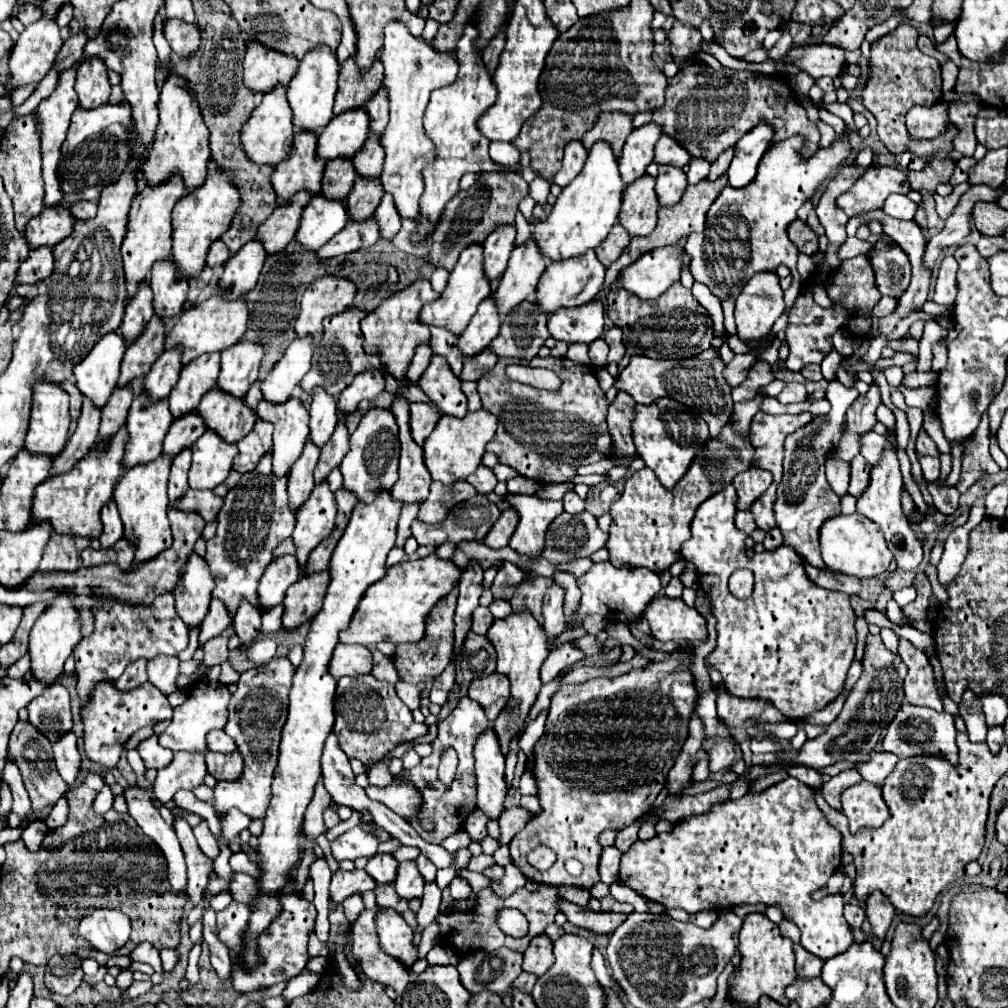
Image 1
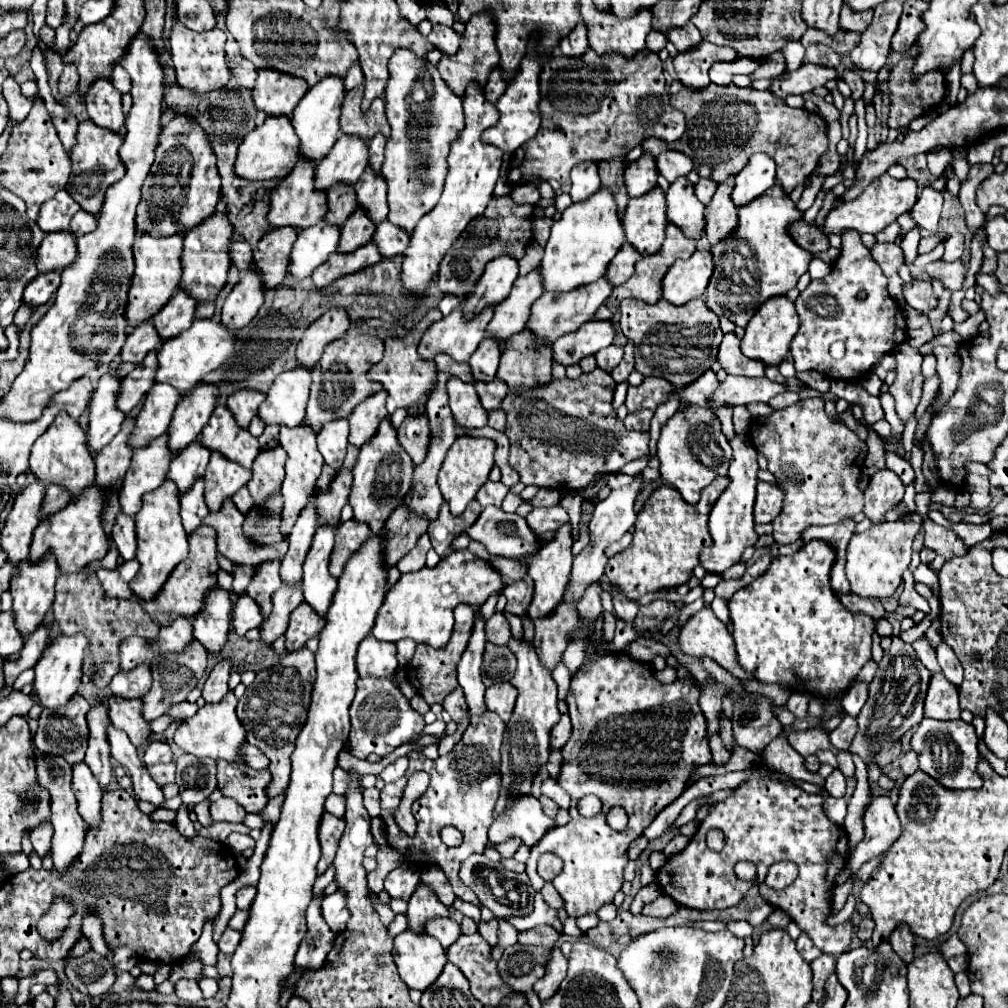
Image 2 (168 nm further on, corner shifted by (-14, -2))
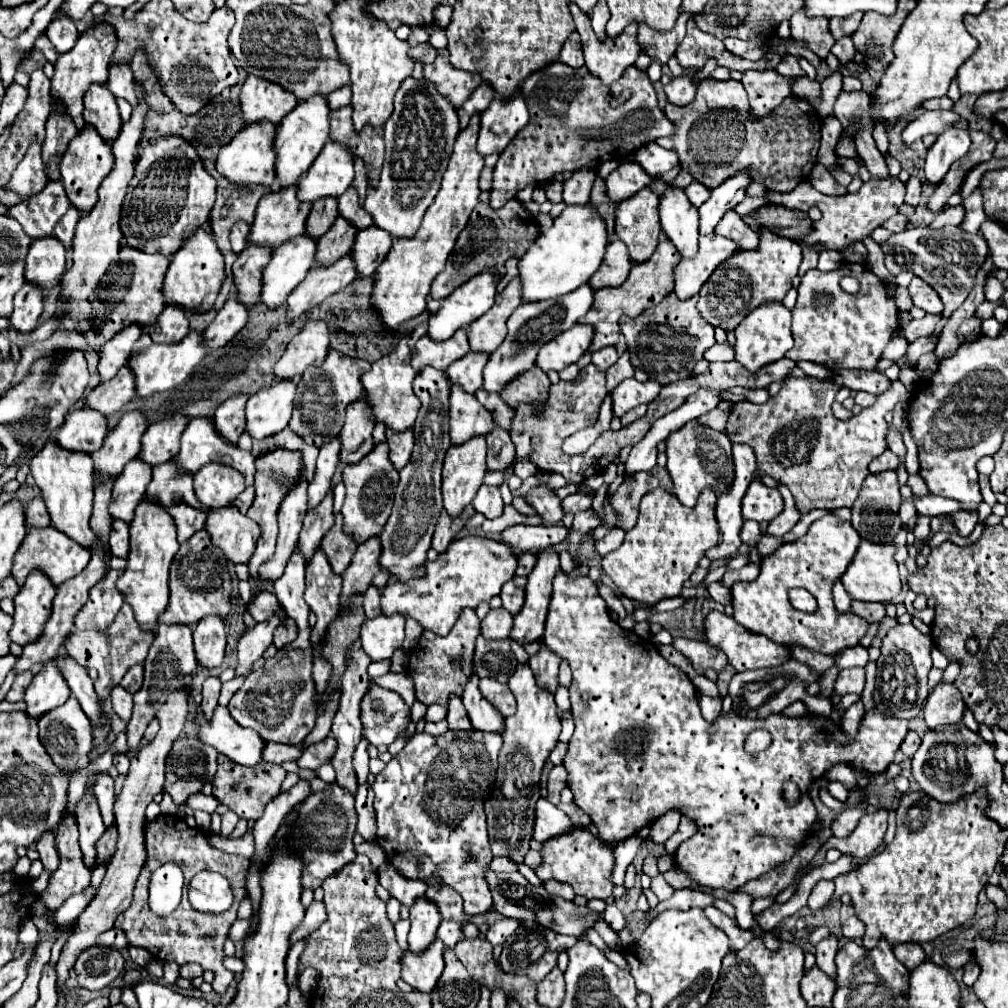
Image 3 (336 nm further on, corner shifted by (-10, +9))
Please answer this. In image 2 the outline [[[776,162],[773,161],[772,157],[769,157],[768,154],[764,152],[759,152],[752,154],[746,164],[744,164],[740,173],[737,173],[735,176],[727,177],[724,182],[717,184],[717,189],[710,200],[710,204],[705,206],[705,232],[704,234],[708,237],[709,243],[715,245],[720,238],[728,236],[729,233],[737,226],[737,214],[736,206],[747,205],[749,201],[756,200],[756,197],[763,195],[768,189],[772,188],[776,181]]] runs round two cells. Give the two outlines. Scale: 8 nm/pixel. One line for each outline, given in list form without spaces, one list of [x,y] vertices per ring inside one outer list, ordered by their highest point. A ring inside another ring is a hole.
[[[764,152],[752,154],[740,173],[735,175],[732,202],[735,206],[747,205],[763,195],[776,181],[776,162]]]
[[[735,176],[727,177],[724,182],[717,184],[717,189],[710,200],[710,204],[705,206],[705,232],[709,243],[715,245],[720,238],[728,236],[737,226],[736,206],[732,202],[732,190],[735,185]]]

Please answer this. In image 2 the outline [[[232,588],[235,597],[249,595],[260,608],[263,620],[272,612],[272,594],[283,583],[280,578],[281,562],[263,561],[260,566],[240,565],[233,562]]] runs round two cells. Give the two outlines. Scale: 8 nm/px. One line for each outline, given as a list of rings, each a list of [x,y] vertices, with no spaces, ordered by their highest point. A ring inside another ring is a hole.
[[[263,561],[255,573],[255,578],[248,585],[246,595],[249,595],[260,608],[263,620],[266,620],[272,612],[272,594],[283,583],[280,578],[281,562]]]
[[[233,562],[234,569],[232,569],[232,588],[235,597],[245,595],[248,585],[255,578],[255,573],[258,571],[257,566],[240,565],[239,562]]]

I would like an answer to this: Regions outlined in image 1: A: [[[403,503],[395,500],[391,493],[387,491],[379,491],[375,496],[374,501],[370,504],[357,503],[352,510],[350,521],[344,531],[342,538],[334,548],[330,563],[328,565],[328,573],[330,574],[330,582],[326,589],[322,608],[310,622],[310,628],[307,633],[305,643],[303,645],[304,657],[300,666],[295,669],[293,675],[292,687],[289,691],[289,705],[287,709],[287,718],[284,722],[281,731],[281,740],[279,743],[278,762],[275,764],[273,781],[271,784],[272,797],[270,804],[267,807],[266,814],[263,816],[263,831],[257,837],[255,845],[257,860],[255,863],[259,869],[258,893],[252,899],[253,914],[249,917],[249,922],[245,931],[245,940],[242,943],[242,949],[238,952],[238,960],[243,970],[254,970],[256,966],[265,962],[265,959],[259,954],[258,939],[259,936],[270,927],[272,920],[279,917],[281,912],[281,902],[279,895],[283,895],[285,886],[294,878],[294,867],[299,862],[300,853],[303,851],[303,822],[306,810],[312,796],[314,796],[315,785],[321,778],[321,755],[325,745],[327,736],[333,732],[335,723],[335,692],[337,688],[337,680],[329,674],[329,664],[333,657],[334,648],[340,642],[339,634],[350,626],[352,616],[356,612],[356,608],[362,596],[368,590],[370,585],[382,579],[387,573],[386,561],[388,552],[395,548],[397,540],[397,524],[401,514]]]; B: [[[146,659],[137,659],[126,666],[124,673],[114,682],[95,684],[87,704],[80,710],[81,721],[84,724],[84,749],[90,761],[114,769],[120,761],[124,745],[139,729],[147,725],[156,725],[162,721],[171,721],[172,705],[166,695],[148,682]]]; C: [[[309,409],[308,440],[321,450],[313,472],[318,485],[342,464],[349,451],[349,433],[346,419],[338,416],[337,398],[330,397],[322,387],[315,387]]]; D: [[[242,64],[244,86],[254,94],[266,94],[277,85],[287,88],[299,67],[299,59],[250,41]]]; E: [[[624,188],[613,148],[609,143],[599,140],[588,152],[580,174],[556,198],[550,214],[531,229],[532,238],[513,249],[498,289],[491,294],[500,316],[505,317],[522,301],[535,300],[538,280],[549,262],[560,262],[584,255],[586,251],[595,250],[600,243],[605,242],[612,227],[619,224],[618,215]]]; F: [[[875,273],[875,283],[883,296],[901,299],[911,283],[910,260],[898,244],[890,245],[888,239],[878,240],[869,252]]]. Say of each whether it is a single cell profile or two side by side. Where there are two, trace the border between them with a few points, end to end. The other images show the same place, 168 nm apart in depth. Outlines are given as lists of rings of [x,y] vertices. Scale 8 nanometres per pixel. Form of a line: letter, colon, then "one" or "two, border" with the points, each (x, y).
A: one
B: two, border (113, 682), (119, 690), (128, 690), (147, 682)
C: two, border (340, 419), (330, 435), (321, 450)
D: one
E: two, border (532, 237), (539, 252), (548, 262)
F: one

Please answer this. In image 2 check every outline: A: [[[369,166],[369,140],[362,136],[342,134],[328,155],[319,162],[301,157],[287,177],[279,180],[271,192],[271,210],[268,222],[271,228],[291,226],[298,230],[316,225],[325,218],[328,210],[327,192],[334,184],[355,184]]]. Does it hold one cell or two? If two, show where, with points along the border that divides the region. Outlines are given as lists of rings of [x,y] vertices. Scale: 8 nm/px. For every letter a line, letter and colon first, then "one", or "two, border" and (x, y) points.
A: two, border (317, 162), (314, 171), (314, 185), (326, 192)

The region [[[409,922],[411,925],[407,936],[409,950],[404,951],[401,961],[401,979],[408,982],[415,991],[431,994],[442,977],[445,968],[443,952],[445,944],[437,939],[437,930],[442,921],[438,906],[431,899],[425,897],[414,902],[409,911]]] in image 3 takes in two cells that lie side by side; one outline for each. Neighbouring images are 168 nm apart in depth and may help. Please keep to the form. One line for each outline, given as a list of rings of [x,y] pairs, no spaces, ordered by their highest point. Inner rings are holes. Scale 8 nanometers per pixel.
[[[425,897],[414,902],[409,911],[411,925],[407,936],[413,954],[422,954],[437,939],[437,930],[442,921],[438,906]]]
[[[436,939],[425,953],[413,954],[410,949],[404,951],[401,979],[408,982],[415,991],[430,995],[436,989],[445,968],[444,949],[445,944]]]

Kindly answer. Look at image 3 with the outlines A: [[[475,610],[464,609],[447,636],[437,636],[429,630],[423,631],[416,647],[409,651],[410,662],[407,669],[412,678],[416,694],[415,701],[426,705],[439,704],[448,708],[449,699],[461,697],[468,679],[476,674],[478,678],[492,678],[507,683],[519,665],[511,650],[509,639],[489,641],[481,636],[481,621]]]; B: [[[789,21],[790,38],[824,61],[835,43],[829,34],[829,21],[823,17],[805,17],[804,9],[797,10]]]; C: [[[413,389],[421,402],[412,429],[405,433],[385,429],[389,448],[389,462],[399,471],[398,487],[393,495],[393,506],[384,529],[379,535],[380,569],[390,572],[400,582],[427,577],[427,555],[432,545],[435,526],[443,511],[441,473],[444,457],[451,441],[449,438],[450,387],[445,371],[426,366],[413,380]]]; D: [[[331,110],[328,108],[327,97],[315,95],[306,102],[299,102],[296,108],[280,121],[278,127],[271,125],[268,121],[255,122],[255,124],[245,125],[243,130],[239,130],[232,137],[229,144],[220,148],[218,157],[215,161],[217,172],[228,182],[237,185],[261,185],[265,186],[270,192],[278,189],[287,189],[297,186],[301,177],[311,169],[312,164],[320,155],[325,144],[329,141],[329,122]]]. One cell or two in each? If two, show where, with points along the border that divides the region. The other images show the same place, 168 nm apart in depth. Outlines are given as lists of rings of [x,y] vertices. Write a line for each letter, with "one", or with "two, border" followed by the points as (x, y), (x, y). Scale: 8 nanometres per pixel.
A: two, border (480, 634), (476, 638), (472, 657), (475, 673)
B: one
C: two, border (411, 429), (414, 442), (407, 463), (399, 471)
D: two, border (276, 127), (272, 146), (274, 148), (275, 179), (278, 188)

